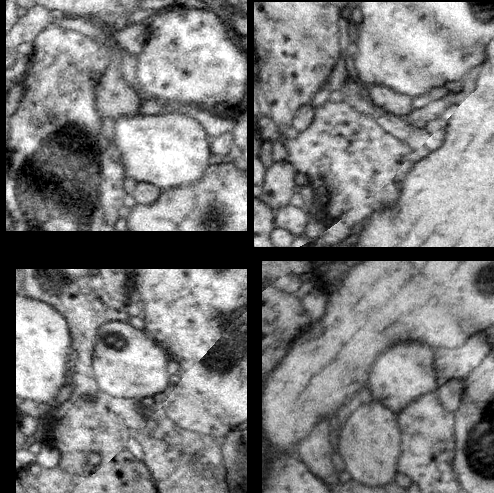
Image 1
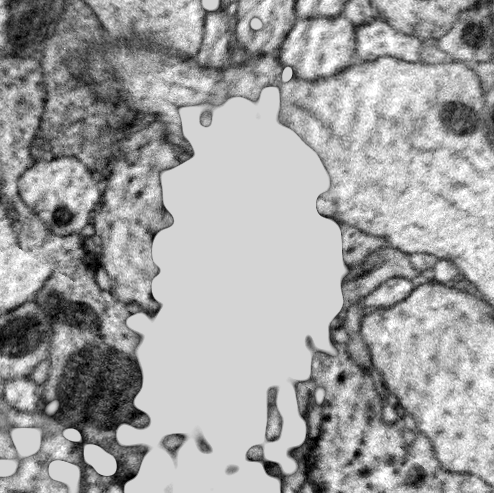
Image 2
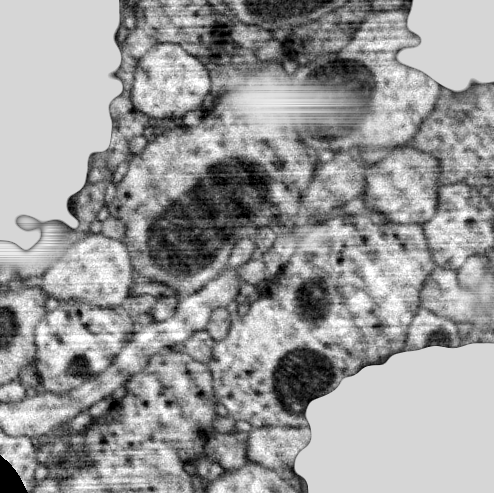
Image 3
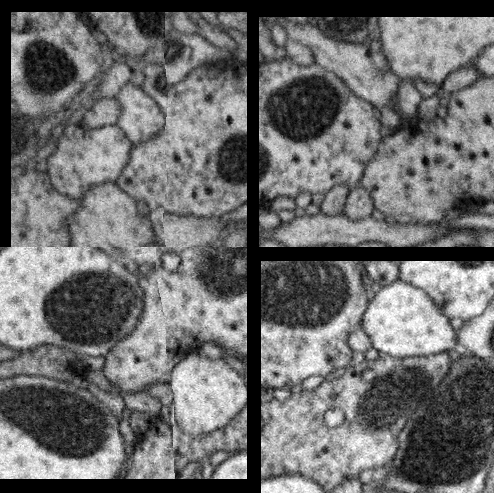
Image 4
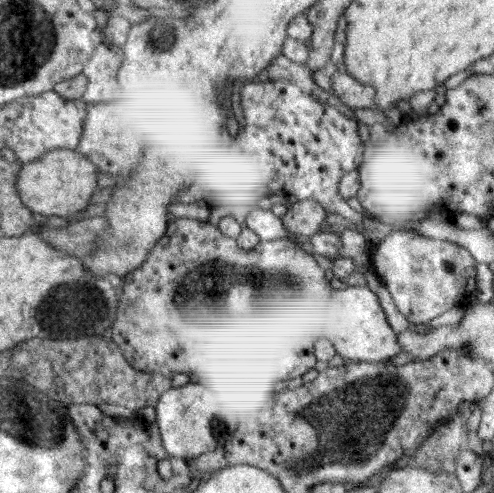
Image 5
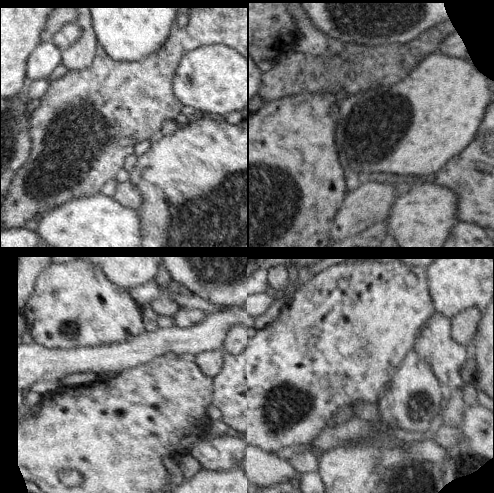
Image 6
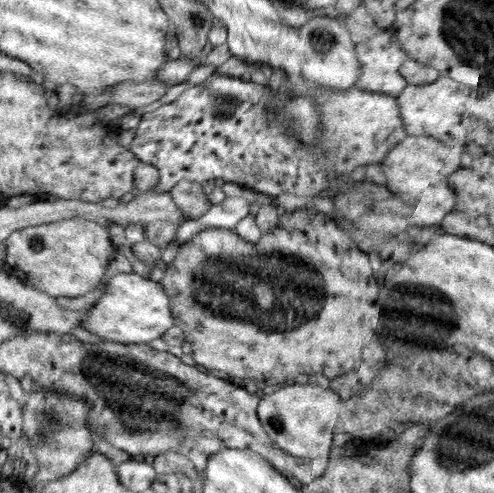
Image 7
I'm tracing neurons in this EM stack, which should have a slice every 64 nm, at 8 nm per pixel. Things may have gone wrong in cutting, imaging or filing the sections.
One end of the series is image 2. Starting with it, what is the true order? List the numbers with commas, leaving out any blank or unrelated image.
2, 1, 5, 7, 6, 3, 4

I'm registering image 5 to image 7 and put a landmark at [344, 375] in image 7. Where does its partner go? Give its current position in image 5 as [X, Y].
[160, 378]

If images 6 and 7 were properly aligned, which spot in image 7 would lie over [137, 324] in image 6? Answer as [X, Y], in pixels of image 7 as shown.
[100, 237]

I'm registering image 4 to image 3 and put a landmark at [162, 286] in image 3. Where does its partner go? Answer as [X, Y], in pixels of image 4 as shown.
[351, 267]

